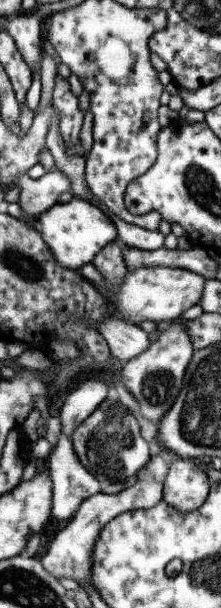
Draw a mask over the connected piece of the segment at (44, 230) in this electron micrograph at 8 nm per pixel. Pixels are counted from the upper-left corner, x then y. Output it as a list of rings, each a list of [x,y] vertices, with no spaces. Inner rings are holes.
[[[74,198],[66,203],[56,203],[38,215],[35,227],[50,249],[54,261],[68,271],[77,271],[78,267],[91,263],[94,255],[108,244],[116,242],[116,226],[111,219],[90,201]]]

